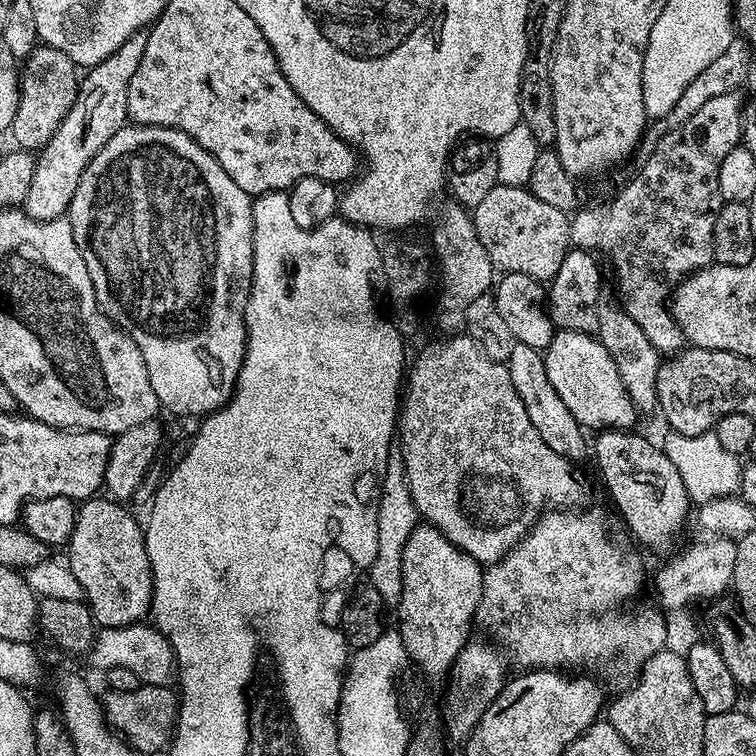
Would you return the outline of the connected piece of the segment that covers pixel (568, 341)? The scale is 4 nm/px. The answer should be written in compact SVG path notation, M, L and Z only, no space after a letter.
M560 330L553 335L550 346L543 349L542 355L546 378L550 378L550 386L558 390L558 398L566 402L566 410L574 414L581 428L628 430L635 425L632 423L638 419L636 407L630 402L626 386L622 386L622 380L618 378L614 358L610 358L606 346L602 346L599 338L581 332Z

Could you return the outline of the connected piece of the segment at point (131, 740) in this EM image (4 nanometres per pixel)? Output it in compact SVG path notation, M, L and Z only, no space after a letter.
M141 684L134 690L105 691L105 696L102 696L102 707L108 727L142 754L160 751L163 753L171 745L176 731L178 696L170 689L171 687L163 684Z

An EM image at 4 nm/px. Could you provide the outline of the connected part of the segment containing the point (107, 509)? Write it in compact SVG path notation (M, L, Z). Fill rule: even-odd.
M93 498L83 501L76 510L76 525L66 545L68 569L78 578L84 591L83 599L92 612L93 621L100 628L124 628L143 621L152 607L152 567L146 554L144 528L131 517L123 503L111 498Z

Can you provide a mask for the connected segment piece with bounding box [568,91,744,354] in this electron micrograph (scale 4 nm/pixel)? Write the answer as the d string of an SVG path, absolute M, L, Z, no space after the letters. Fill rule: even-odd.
M739 91L722 94L706 102L682 126L656 143L653 152L643 158L644 165L636 172L636 177L613 198L612 204L596 204L571 213L568 222L568 233L572 239L573 249L584 249L608 259L613 268L612 276L616 279L616 292L620 307L642 326L642 334L661 354L675 354L685 347L686 341L678 322L672 316L668 303L680 281L689 272L697 272L713 263L712 235L714 218L720 212L721 199L718 190L718 166L730 150L741 147L744 131L742 130L742 99Z

